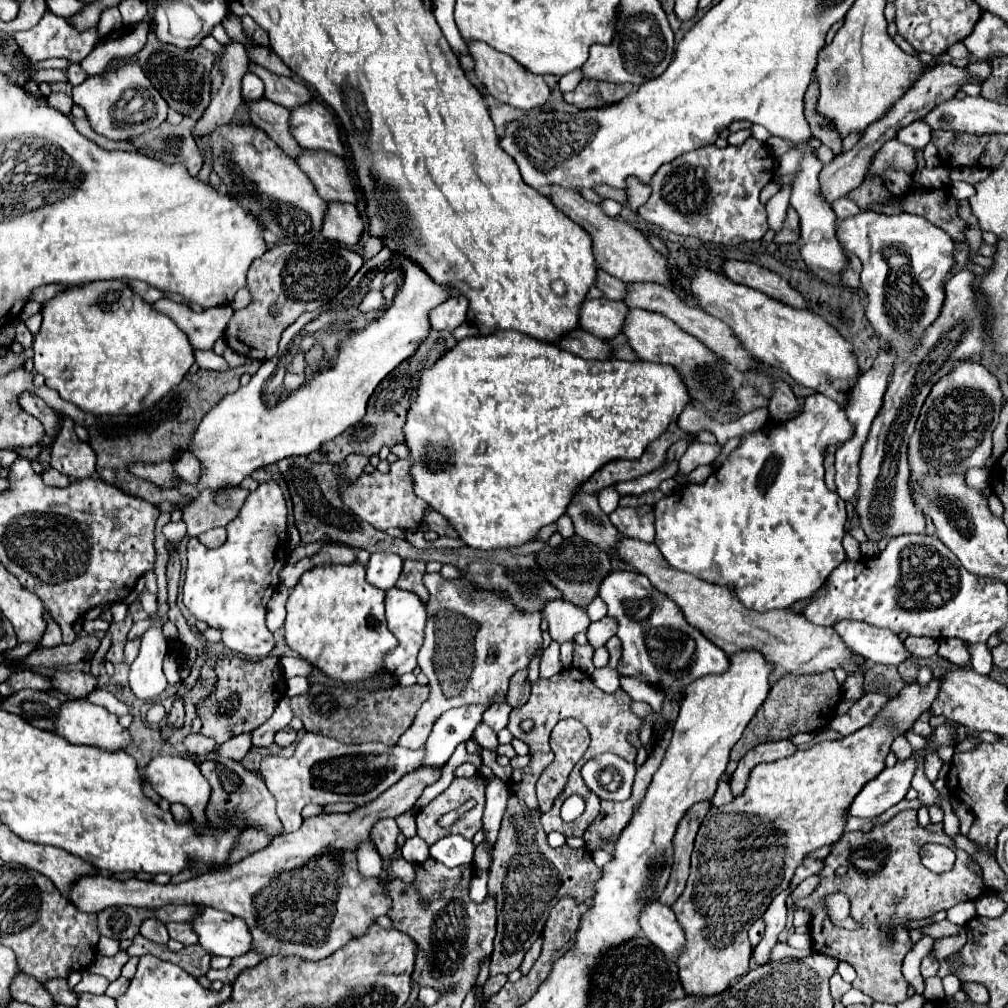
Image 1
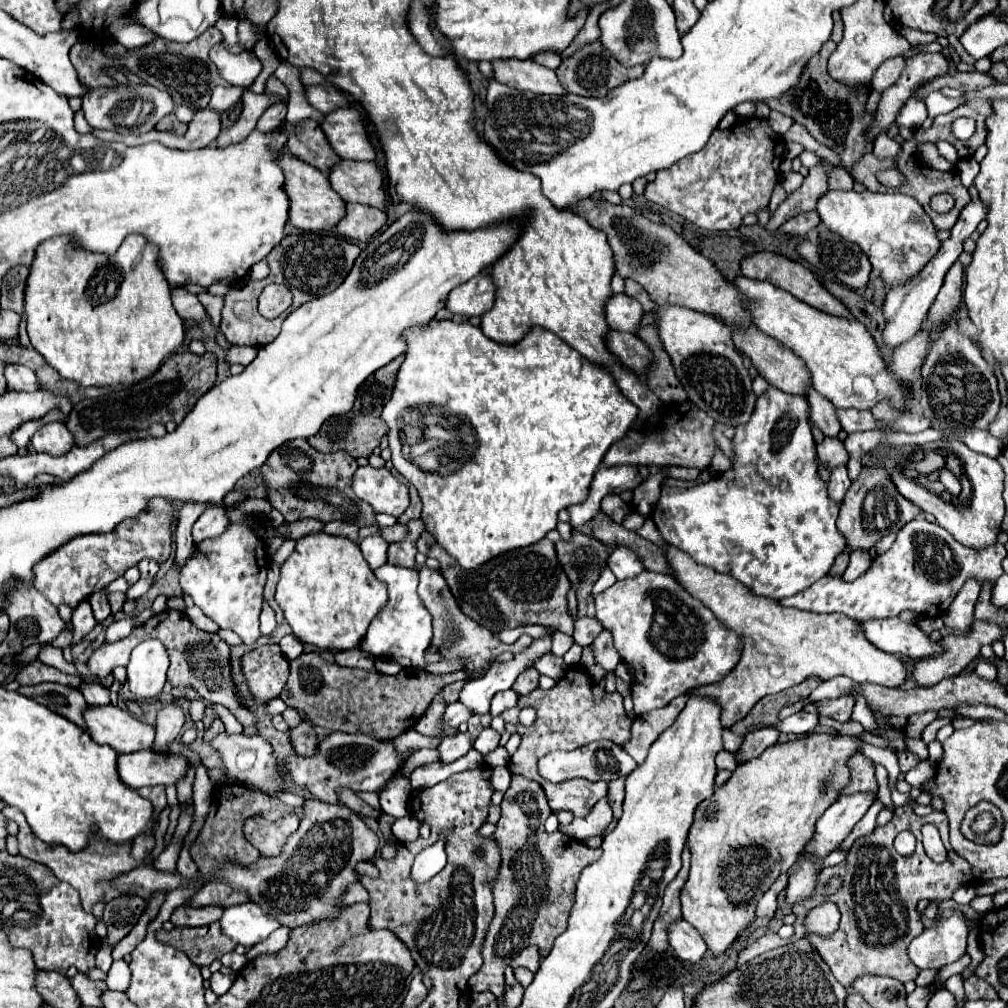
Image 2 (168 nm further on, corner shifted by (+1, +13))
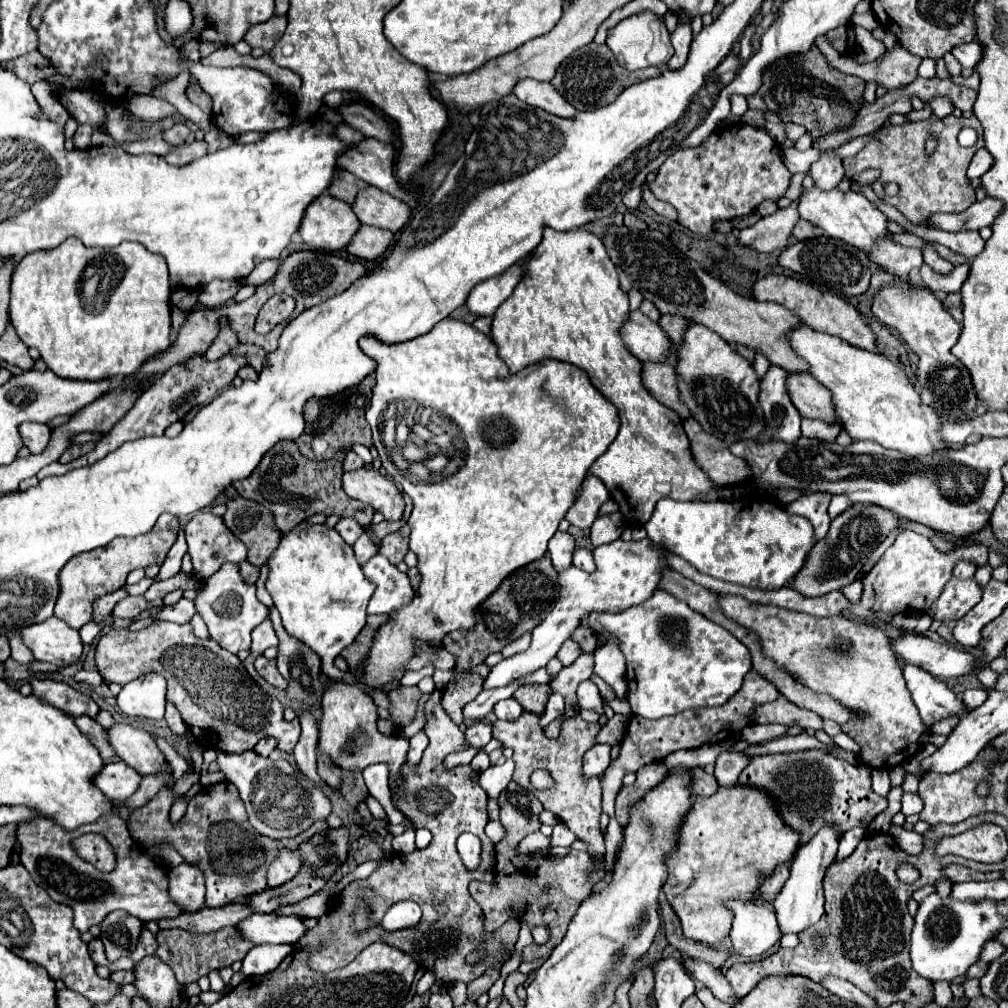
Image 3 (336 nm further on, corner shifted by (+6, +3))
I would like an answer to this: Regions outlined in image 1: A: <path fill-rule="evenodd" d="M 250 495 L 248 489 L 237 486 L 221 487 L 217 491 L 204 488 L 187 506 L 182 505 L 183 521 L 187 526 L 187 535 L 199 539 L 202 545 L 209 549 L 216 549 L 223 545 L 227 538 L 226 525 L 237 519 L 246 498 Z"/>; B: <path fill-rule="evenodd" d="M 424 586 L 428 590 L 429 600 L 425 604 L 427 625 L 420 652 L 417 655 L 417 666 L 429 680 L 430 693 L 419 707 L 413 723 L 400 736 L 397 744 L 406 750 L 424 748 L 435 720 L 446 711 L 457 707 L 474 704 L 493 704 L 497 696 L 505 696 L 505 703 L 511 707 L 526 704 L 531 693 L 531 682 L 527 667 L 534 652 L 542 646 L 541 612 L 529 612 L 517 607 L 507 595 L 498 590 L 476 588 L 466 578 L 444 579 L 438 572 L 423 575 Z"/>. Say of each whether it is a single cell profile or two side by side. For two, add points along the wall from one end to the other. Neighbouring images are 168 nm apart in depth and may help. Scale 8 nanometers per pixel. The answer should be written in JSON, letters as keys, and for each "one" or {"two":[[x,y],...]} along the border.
{"A":{"two":[[224,528],[210,528],[196,537]]},"B":{"two":[[526,669],[519,668],[508,679],[508,688],[505,695]]}}

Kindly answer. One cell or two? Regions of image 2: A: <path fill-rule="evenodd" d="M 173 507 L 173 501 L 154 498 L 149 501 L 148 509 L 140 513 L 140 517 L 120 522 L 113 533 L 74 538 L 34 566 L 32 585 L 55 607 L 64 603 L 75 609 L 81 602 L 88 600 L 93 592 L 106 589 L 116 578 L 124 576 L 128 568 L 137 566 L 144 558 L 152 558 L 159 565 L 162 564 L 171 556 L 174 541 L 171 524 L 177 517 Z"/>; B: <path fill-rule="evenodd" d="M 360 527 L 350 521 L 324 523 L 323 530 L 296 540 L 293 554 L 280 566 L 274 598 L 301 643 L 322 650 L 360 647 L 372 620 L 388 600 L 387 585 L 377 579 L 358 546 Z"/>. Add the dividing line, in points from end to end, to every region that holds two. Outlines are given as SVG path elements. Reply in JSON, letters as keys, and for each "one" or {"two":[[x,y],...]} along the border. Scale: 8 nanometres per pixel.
{"A":"one","B":{"two":[[321,531],[332,535],[344,535],[356,542]]}}

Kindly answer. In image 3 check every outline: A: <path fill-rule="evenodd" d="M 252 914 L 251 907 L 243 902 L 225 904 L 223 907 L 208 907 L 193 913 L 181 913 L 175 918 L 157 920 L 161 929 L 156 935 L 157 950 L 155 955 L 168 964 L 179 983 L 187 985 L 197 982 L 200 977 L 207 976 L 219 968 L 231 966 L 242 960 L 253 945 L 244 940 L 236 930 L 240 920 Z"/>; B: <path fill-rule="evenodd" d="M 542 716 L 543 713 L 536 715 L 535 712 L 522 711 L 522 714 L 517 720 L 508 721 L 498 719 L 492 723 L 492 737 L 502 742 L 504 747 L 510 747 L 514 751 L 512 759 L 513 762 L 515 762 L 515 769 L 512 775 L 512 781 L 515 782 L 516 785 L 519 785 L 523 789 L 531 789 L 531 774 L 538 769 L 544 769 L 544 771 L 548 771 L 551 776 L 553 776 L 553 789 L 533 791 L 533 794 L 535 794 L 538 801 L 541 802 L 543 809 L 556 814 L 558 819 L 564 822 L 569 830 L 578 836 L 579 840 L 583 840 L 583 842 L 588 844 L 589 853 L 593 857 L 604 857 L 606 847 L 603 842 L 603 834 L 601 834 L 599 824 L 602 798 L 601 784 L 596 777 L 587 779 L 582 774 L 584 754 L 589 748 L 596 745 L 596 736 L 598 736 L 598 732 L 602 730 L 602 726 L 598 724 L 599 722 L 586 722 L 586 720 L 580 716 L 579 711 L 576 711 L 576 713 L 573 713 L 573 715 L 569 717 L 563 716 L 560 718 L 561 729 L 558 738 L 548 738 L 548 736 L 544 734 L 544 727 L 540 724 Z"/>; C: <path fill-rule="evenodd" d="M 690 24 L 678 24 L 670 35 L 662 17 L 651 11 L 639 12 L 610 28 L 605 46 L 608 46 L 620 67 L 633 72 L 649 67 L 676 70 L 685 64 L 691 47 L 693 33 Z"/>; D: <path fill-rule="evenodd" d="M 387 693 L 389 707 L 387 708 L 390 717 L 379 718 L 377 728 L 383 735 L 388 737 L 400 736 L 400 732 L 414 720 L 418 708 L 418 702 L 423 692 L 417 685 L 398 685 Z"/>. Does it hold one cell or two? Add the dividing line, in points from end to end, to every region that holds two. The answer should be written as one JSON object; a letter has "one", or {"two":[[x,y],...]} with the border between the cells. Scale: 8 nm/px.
{"A":{"two":[[234,927],[229,925],[203,933],[195,933],[178,928],[161,929]]},"B":"one","C":{"two":[[671,35],[670,42],[674,51],[667,61],[667,66]]},"D":"one"}

